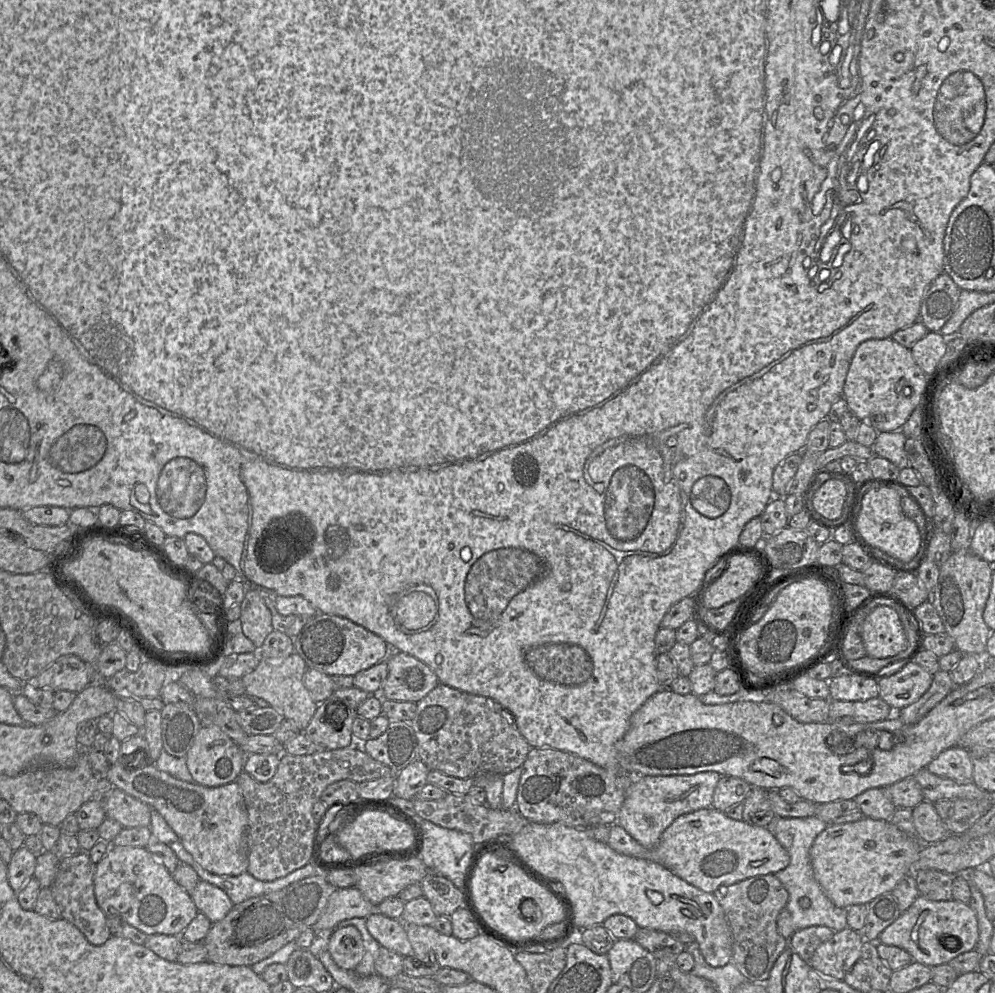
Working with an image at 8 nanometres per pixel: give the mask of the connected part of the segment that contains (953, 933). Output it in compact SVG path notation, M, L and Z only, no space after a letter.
M919 895L913 905L880 934L877 943L902 948L914 961L935 967L972 951L978 940L978 918L970 904L957 900L932 901Z

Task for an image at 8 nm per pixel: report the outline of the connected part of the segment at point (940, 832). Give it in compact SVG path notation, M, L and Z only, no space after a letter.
M923 801L912 810L912 818L923 844L933 844L942 841L951 833L937 813L934 803Z

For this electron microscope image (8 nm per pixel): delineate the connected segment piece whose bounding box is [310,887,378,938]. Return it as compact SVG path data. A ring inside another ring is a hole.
M356 887L338 888L329 897L320 918L310 928L320 937L326 938L341 921L366 918L375 912L378 912L378 905L367 900Z

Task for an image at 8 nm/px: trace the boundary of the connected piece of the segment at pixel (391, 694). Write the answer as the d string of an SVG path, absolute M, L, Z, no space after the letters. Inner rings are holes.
M392 648L387 665L388 675L380 694L383 700L417 703L440 683L435 672L424 662Z

